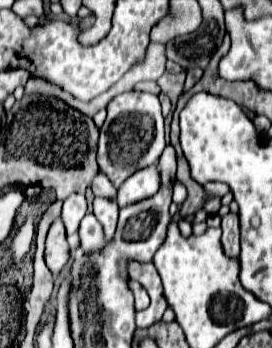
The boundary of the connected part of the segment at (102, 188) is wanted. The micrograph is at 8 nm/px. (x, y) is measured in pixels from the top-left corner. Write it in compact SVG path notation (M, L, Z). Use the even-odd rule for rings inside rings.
M99 172L96 178L94 178L91 189L95 196L99 195L113 199L117 195L117 189L114 188L108 177L102 172Z

